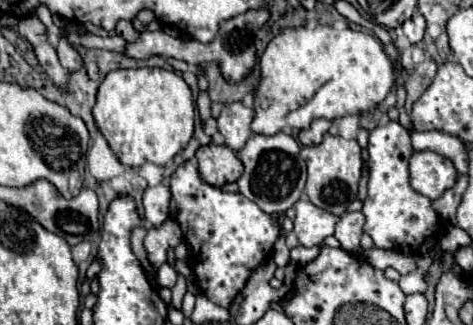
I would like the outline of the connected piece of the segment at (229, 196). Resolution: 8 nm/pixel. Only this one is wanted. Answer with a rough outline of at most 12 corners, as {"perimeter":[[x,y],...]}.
{"perimeter":[[170,177],[198,289],[230,307],[270,259],[284,215]]}

